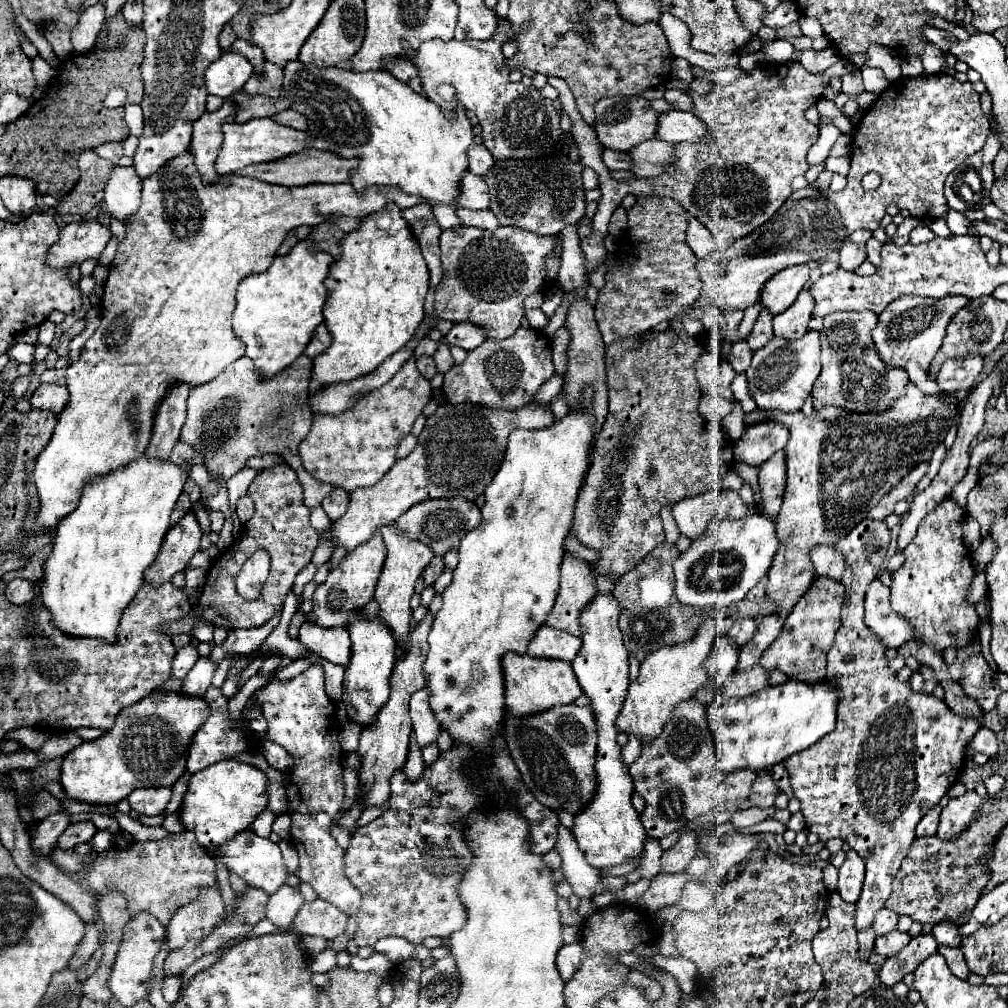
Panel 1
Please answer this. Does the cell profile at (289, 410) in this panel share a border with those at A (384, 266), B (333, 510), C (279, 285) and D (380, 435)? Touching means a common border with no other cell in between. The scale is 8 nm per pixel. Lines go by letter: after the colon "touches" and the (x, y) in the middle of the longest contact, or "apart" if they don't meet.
A: touches (310, 377)
B: touches (327, 496)
C: touches (276, 373)
D: touches (301, 460)

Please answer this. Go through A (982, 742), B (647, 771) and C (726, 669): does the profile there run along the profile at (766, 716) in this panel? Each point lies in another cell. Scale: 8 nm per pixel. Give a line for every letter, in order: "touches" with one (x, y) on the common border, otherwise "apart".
A: apart
B: touches (714, 751)
C: apart

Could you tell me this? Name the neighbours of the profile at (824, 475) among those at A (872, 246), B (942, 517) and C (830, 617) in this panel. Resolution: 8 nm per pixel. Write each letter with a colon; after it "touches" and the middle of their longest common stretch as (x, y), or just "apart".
A: apart
B: apart
C: touches (800, 597)

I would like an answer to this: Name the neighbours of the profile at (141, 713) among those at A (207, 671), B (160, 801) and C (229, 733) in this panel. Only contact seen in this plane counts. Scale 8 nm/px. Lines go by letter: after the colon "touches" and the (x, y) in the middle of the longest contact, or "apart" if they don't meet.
A: touches (191, 695)
B: touches (148, 787)
C: touches (195, 731)

